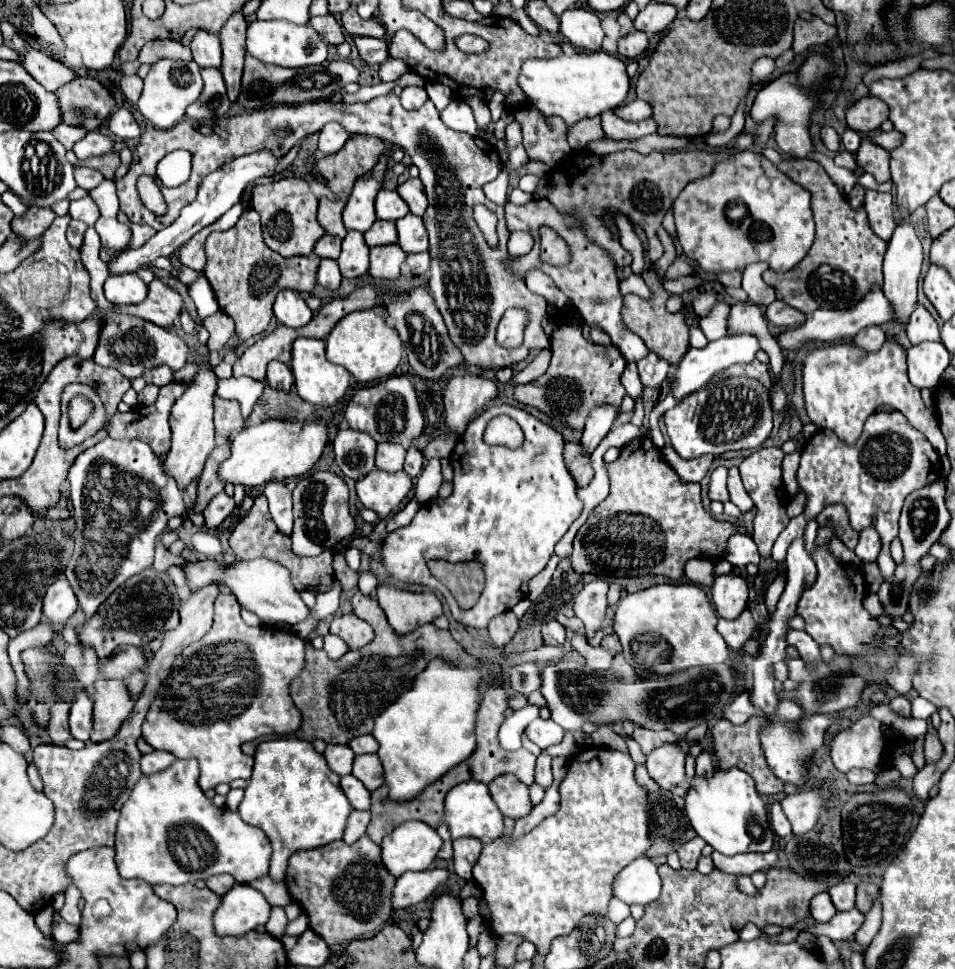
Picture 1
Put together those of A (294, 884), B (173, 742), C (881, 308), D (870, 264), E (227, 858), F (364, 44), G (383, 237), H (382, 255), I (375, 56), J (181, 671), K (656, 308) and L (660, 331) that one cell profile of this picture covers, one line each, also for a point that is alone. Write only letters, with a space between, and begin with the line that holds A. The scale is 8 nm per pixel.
A
B J
C
D
E
F I
G
H
K L

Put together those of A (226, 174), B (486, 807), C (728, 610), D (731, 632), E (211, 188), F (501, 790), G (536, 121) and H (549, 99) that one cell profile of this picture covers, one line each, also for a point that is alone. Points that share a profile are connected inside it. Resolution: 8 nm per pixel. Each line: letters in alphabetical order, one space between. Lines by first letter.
A E
B
C
D
F
G
H

